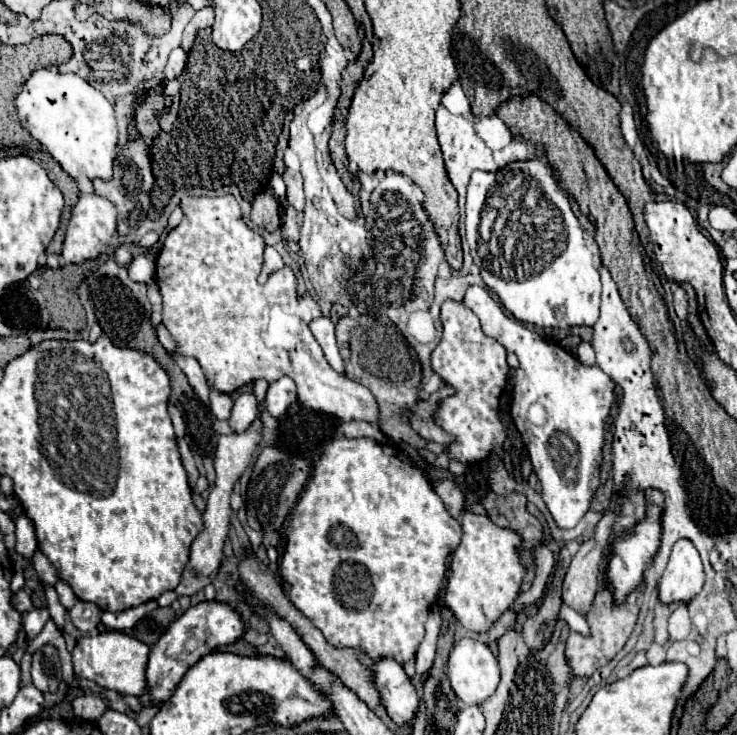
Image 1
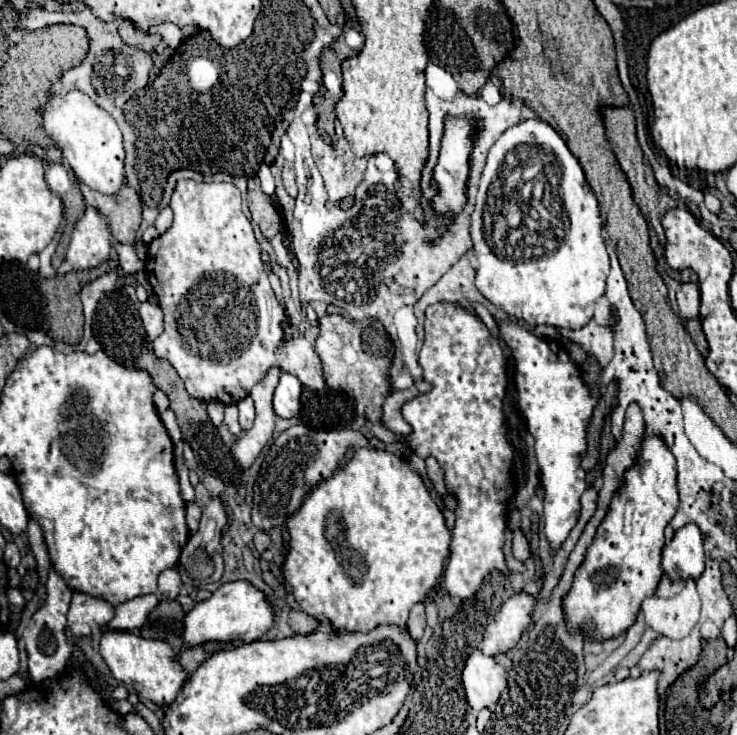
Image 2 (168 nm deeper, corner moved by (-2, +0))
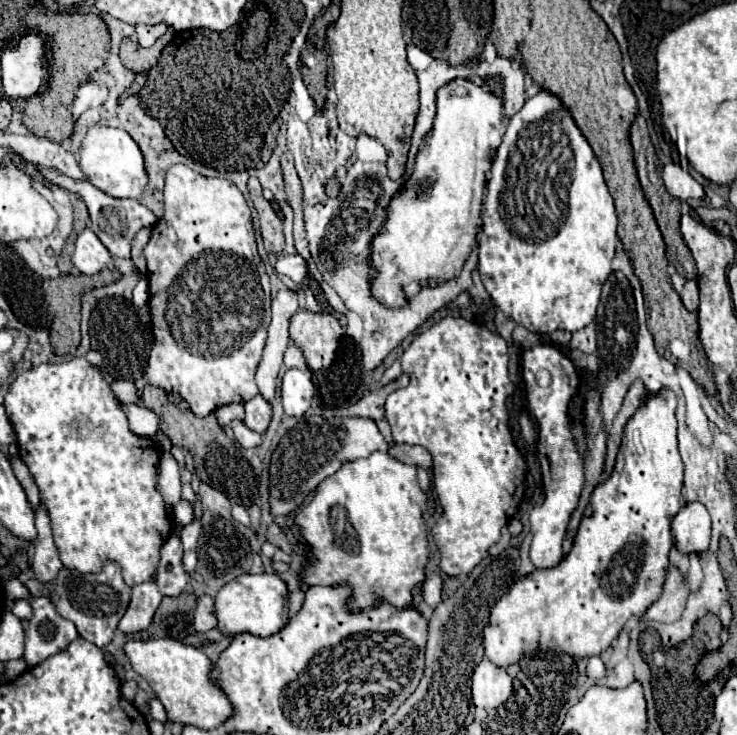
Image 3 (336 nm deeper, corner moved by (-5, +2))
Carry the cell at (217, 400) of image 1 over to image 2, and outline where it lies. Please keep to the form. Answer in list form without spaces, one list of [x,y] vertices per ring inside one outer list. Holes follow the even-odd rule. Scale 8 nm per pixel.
[[[234,403],[224,405],[224,423],[228,425],[228,429],[230,429],[232,435],[238,435],[242,431],[240,425],[238,425],[238,409],[236,409]]]

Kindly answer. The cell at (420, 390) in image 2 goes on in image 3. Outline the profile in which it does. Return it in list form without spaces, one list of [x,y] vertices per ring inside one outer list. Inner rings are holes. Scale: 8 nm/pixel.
[[[395,381],[387,383],[385,387],[379,387],[379,389],[373,389],[369,391],[367,395],[363,395],[357,403],[353,403],[351,407],[347,407],[347,413],[349,415],[355,415],[355,417],[369,417],[373,421],[379,421],[383,417],[383,405],[385,405],[385,399],[391,391],[399,389],[399,385]]]

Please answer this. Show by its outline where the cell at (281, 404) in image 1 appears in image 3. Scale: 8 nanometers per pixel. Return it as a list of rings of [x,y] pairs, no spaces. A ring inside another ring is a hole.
[[[289,369],[283,377],[283,409],[291,417],[301,417],[313,403],[315,387],[311,377],[299,369]]]

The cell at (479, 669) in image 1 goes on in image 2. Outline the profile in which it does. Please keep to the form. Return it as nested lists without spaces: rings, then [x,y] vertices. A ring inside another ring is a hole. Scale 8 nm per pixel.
[[[474,649],[464,663],[462,685],[468,705],[474,711],[480,711],[484,707],[494,709],[502,687],[506,685],[506,679],[494,657],[488,657],[480,649]]]

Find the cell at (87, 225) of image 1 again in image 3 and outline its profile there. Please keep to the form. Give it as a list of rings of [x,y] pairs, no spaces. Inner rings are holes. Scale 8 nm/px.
[[[85,229],[75,243],[73,265],[85,275],[95,275],[101,269],[105,269],[109,261],[111,253],[107,251],[107,247],[97,239],[97,235],[91,229]]]

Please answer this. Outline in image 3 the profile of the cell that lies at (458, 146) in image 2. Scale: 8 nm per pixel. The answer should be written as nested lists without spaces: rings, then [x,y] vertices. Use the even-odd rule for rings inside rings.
[[[453,79],[437,91],[437,115],[433,129],[423,139],[413,173],[403,187],[391,197],[387,205],[387,217],[383,231],[379,231],[369,249],[369,289],[371,295],[385,307],[403,307],[405,285],[419,283],[423,287],[435,287],[459,275],[469,253],[477,243],[477,229],[481,223],[481,199],[485,189],[485,173],[491,169],[493,151],[501,145],[501,137],[507,127],[507,117],[501,99],[501,79],[483,79],[481,85],[469,79]]]

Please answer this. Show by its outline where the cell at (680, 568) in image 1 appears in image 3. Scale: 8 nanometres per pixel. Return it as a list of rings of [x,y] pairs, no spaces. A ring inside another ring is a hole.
[[[685,503],[671,523],[675,545],[683,553],[701,553],[709,547],[711,519],[703,503]]]

